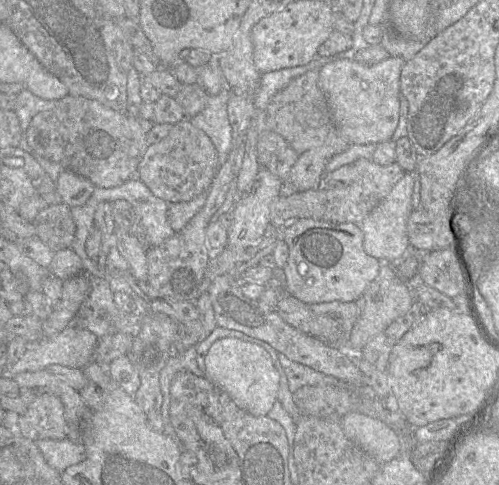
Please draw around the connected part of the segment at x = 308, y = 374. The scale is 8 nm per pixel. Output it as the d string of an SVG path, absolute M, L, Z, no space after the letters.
M278 352L277 357L287 376L291 393L295 393L303 386L326 386L339 383L340 381L332 376L315 371L308 366L294 362L282 353Z

